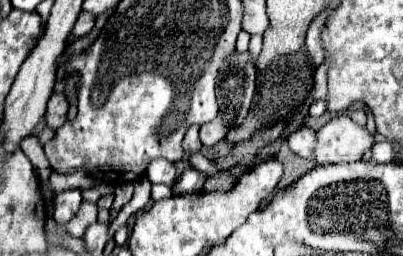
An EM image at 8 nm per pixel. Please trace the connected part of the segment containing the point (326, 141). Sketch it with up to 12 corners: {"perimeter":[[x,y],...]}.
{"perimeter":[[349,116],[317,132],[319,164],[361,160],[375,134]]}

